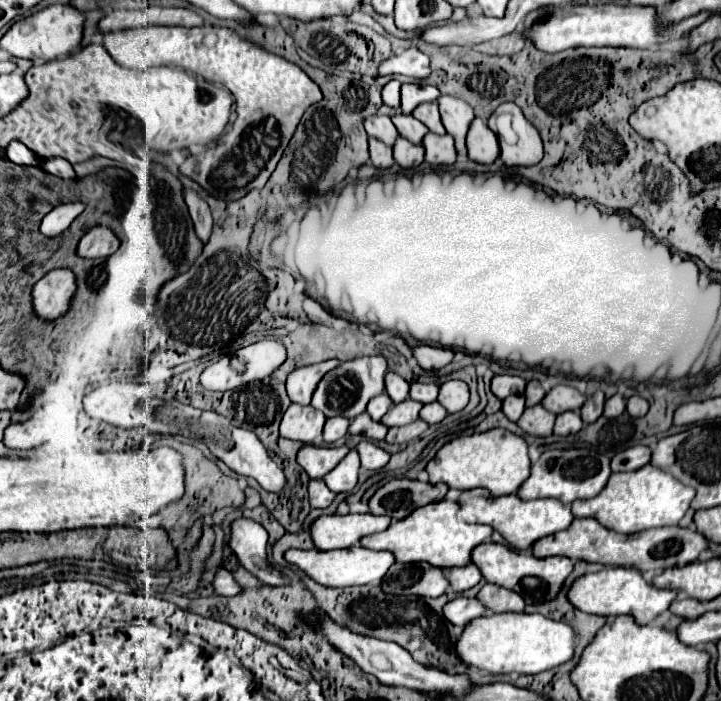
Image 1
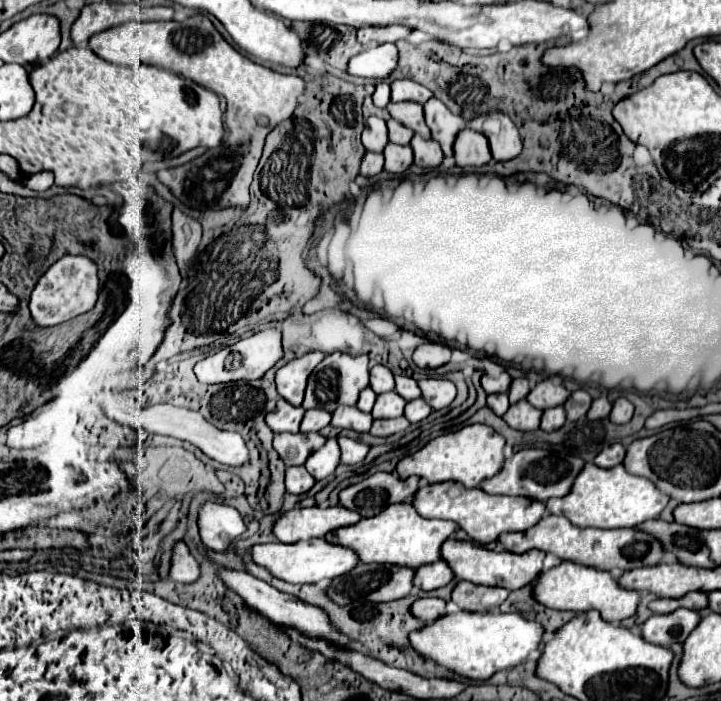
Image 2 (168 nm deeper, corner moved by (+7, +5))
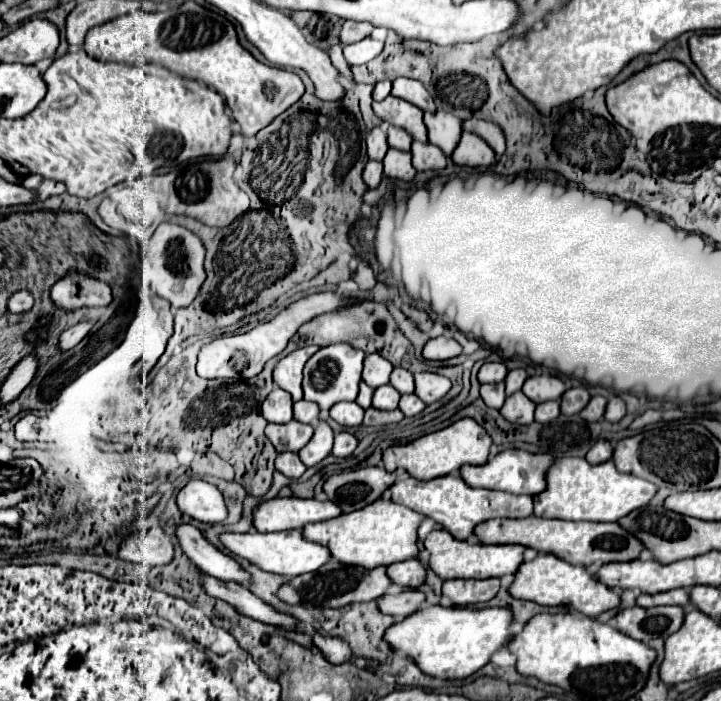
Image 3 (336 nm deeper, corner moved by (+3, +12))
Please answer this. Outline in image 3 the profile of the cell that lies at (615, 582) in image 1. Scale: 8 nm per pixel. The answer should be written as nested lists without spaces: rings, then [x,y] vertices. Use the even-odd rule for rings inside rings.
[[[538,554],[536,560],[524,562],[518,568],[514,584],[510,586],[510,594],[514,598],[532,600],[542,606],[562,606],[564,604],[590,618],[596,618],[606,610],[618,608],[622,602],[620,592],[602,584],[596,574],[590,574],[584,566],[572,566],[570,562],[566,562],[554,554]]]

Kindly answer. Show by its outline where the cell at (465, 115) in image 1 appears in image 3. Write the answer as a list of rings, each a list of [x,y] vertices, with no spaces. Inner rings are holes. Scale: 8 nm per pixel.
[[[438,108],[436,112],[424,114],[424,124],[428,128],[428,140],[442,148],[446,156],[450,156],[462,134],[462,120],[452,112]]]

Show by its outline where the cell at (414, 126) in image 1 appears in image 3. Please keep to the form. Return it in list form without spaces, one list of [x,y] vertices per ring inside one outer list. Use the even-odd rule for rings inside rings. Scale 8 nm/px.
[[[388,126],[388,146],[398,150],[410,150],[412,136],[398,126]]]

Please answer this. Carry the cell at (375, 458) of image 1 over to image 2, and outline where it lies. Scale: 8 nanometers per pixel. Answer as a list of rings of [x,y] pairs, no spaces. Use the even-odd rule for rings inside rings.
[[[338,437],[338,445],[340,445],[340,451],[342,451],[340,461],[346,463],[346,465],[360,463],[360,461],[366,457],[368,449],[370,449],[368,445],[364,445],[364,443],[360,443],[360,441],[354,441],[354,439],[350,439],[350,437]]]

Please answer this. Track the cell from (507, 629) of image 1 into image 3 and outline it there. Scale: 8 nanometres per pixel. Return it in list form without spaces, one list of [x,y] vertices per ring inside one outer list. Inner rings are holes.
[[[426,606],[386,630],[392,648],[406,652],[422,672],[436,678],[468,678],[484,668],[492,654],[512,638],[514,614],[508,608],[444,608]]]

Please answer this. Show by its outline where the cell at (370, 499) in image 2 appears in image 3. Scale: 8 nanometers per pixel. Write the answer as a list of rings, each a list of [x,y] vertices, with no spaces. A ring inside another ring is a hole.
[[[382,466],[360,468],[360,470],[330,476],[324,484],[324,492],[344,512],[352,512],[382,498],[382,494],[394,482],[396,476],[384,470]]]

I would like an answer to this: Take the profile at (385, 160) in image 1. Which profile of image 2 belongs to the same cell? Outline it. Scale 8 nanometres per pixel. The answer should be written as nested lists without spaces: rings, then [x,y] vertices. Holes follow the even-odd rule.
[[[366,153],[364,155],[364,161],[362,161],[362,169],[360,169],[360,175],[364,177],[374,177],[382,171],[382,165],[384,165],[384,157],[380,153]]]

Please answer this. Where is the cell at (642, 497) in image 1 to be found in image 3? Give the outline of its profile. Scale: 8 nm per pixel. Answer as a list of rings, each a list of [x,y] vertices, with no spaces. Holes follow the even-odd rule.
[[[558,458],[550,468],[548,488],[534,496],[534,514],[544,518],[562,518],[562,520],[594,520],[594,522],[618,522],[622,516],[642,504],[650,504],[658,488],[644,478],[634,474],[618,472],[614,462],[592,466],[586,458]]]

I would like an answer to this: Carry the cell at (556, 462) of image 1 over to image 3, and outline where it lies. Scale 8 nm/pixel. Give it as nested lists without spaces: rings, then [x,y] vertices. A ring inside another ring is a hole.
[[[504,450],[498,456],[490,458],[484,466],[466,466],[460,470],[468,486],[504,490],[510,494],[530,494],[536,496],[546,488],[546,472],[554,464],[552,454],[532,454],[526,450]]]

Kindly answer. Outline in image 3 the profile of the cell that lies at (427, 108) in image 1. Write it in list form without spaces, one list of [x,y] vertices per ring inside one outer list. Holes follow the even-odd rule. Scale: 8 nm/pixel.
[[[388,96],[382,102],[374,102],[372,108],[374,108],[376,116],[380,116],[384,122],[408,130],[414,140],[428,142],[426,126],[422,122],[424,112],[420,108],[414,108],[414,104],[410,104],[402,98],[396,98],[396,96]]]

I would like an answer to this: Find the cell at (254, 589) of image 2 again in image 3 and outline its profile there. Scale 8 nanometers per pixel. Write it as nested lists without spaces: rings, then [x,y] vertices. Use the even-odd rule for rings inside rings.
[[[182,524],[176,528],[176,536],[182,550],[204,574],[226,582],[236,582],[236,584],[252,582],[250,572],[242,570],[242,566],[232,556],[222,554],[216,546],[212,546],[198,528],[190,524]]]

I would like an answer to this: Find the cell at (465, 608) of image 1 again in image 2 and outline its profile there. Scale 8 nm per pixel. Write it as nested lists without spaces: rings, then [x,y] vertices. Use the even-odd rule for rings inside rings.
[[[416,599],[410,607],[410,613],[422,623],[434,623],[438,617],[444,615],[446,603],[442,599]]]

